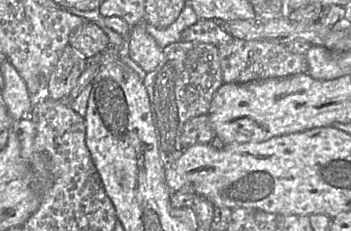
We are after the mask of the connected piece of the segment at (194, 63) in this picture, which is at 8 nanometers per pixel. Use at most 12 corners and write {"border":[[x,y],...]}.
{"border":[[172,43],[142,82],[167,166],[223,84],[218,48]]}

